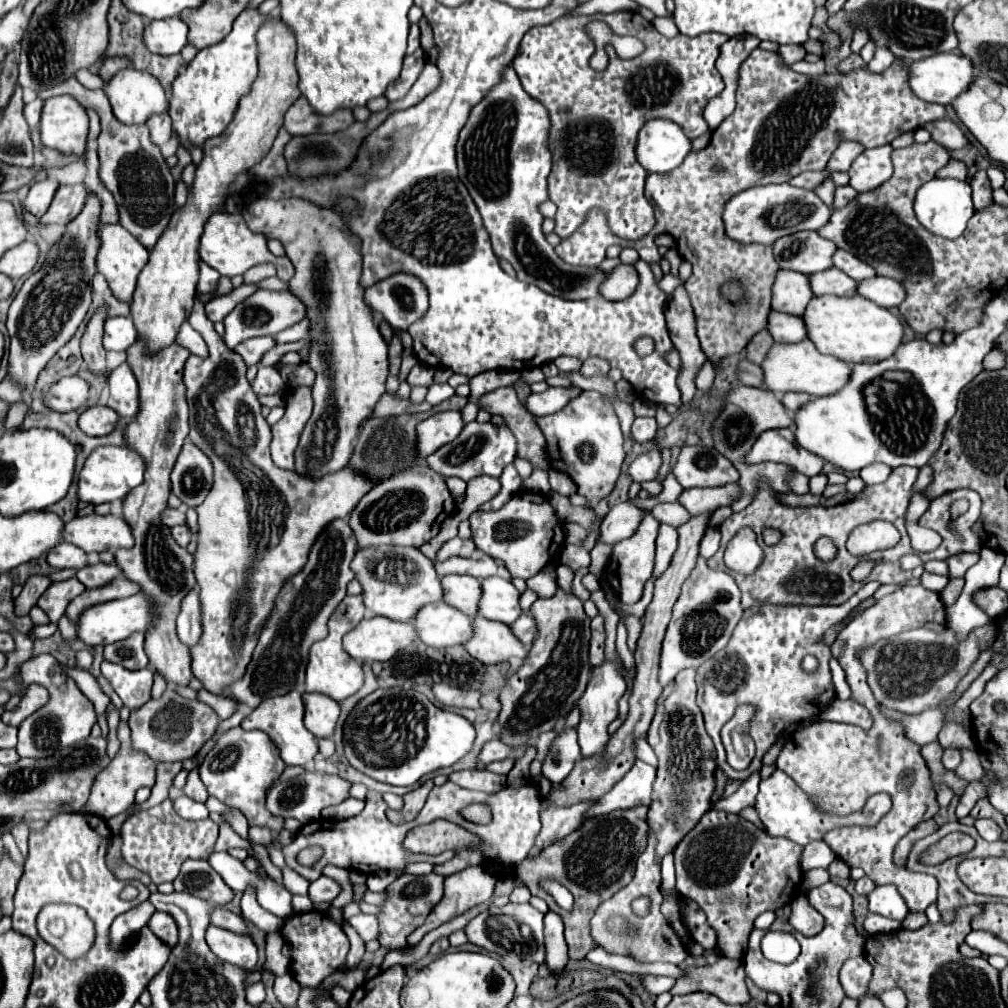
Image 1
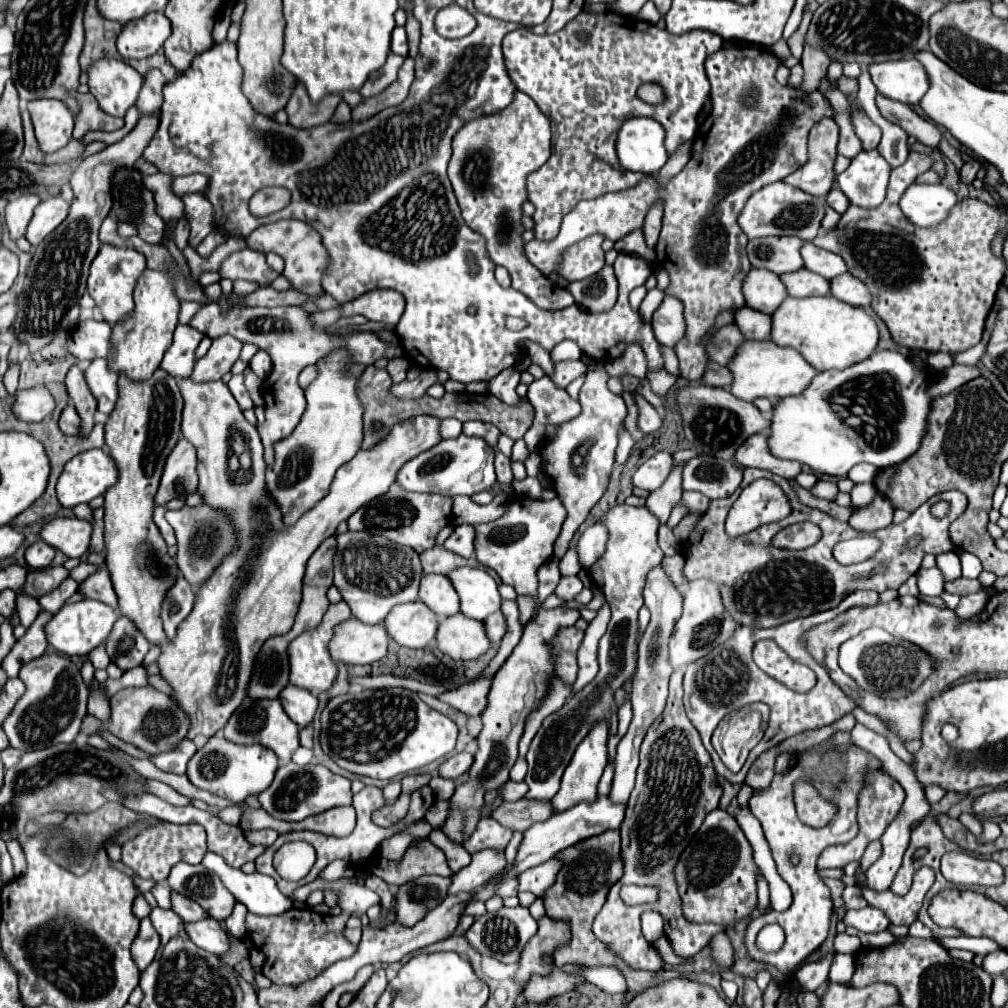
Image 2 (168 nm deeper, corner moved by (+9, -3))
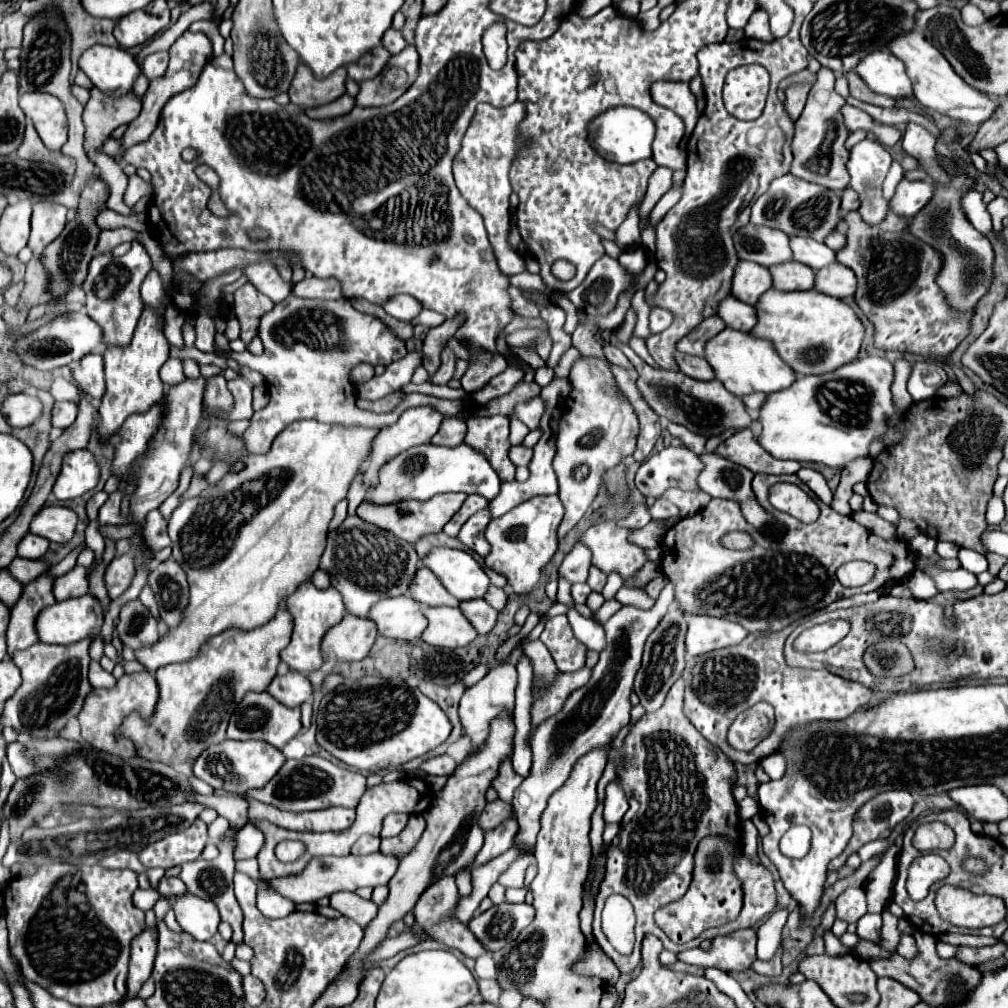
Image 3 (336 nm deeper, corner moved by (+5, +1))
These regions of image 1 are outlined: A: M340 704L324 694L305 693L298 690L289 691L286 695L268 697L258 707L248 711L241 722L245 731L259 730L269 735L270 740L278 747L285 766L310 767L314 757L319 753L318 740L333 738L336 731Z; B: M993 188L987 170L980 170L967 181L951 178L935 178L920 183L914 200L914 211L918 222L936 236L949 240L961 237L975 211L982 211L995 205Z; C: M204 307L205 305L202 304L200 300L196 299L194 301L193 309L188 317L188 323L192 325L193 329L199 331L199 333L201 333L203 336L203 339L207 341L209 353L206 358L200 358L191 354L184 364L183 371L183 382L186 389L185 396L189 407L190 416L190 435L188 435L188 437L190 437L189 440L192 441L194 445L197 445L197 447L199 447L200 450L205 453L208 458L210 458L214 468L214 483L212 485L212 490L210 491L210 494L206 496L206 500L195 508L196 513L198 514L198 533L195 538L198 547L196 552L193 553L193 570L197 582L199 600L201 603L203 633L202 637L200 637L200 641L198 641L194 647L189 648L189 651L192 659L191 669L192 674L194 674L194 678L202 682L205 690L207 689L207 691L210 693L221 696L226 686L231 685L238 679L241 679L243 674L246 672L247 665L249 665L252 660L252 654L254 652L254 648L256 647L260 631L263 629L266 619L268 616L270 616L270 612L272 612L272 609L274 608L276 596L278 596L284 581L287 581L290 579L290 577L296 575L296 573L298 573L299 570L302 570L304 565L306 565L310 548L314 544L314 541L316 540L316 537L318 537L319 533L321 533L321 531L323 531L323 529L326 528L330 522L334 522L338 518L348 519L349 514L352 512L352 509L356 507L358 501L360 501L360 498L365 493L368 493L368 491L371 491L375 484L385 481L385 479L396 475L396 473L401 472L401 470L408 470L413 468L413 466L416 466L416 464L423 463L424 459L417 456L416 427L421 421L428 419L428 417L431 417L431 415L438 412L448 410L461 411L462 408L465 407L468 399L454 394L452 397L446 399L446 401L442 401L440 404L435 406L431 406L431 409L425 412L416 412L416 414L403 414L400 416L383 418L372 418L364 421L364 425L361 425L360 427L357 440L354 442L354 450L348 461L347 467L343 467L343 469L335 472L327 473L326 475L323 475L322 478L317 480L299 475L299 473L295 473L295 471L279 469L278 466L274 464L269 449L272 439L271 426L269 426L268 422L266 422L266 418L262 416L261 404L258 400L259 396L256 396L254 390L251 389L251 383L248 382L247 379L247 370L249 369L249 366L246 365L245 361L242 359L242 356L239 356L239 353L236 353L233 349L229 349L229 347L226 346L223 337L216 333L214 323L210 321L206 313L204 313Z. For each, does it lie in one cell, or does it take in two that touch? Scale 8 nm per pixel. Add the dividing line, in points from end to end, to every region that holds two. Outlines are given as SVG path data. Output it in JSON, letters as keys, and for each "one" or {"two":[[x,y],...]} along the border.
{"A":{"two":[[303,692],[303,725],[317,740]]},"B":{"two":[[969,180],[968,184],[971,190],[972,203],[977,209]]},"C":{"two":[[347,467],[363,474],[374,484]]}}

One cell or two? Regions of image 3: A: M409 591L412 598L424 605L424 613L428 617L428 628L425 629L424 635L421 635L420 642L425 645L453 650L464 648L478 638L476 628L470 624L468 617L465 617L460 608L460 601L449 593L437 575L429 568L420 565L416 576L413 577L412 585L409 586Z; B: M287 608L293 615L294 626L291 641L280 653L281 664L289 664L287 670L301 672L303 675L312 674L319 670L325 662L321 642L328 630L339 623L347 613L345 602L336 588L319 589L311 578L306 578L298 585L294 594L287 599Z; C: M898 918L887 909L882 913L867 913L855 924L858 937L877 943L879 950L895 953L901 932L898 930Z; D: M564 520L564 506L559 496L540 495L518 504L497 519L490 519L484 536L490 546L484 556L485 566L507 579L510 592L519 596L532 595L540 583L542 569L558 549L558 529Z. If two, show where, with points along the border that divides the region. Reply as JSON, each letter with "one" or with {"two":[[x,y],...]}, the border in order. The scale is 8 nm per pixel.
{"A":{"two":[[424,607],[439,605],[459,607]]},"B":"one","C":{"two":[[882,913],[882,925],[877,943]]},"D":"one"}

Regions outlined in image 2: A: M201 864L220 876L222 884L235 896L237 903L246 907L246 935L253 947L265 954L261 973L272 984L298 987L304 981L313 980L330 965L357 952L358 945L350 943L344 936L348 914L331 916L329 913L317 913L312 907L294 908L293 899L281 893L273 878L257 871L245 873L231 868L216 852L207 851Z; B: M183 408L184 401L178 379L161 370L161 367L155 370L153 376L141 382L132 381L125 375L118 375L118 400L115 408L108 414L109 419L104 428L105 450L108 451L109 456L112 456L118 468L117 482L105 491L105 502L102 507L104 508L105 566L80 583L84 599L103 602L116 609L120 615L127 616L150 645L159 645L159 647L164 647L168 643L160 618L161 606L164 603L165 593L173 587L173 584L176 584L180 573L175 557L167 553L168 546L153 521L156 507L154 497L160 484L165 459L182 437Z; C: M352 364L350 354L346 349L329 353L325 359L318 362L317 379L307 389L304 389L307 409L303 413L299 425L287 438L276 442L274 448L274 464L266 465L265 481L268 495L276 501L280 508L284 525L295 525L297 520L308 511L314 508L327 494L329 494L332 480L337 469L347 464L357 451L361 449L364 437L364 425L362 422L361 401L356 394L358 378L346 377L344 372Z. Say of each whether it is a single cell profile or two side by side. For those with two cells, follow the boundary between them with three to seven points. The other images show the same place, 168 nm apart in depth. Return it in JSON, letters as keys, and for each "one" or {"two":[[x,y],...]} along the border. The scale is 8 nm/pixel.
{"A":{"two":[[292,907],[275,915],[261,915],[247,911]]},"B":{"two":[[105,564],[116,595],[117,609]]},"C":"one"}

